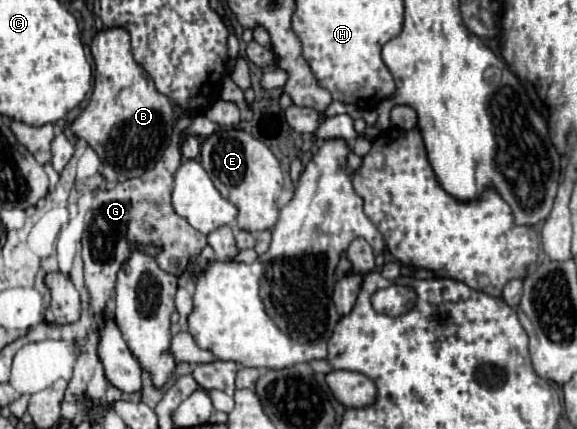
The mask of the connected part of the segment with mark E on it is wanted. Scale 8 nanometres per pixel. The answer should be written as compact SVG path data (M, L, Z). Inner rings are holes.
M219 130L201 146L201 164L215 188L237 210L237 226L251 234L269 230L279 216L279 194L283 188L283 174L273 152L257 138L243 130Z

